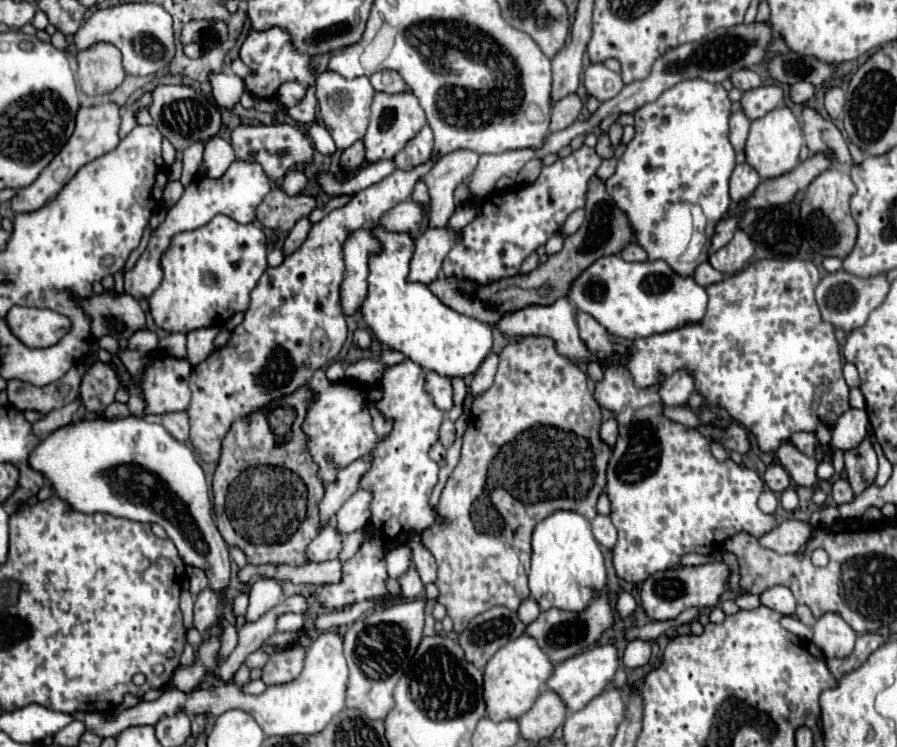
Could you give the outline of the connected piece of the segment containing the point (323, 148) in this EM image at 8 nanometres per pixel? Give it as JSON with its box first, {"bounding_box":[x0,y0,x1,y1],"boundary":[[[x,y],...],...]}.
{"bounding_box":[309,122,337,156],"boundary":[[[313,122],[311,128],[309,128],[309,134],[311,134],[311,138],[313,138],[313,144],[315,144],[317,152],[321,152],[321,154],[325,154],[325,156],[331,156],[331,154],[337,152],[333,138],[329,136],[329,132],[327,132],[321,124]]]}

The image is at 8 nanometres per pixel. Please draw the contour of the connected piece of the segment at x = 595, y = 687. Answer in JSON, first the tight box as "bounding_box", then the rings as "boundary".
{"bounding_box":[547,646,617,712],"boundary":[[[597,646],[593,650],[581,652],[569,660],[557,664],[553,674],[547,680],[547,688],[553,690],[565,702],[567,710],[575,712],[575,710],[581,710],[591,698],[595,698],[597,694],[601,694],[605,690],[605,686],[611,682],[615,670],[617,670],[617,650],[613,646]]]}

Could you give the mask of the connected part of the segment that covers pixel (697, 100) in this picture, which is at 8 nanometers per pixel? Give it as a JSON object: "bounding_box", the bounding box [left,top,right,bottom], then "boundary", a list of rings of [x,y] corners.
{"bounding_box":[605,80,735,276],"boundary":[[[685,80],[665,90],[655,102],[645,104],[635,112],[635,138],[627,144],[627,150],[617,162],[615,174],[605,182],[607,192],[615,204],[627,212],[631,226],[635,228],[635,240],[645,248],[649,260],[665,260],[679,276],[691,276],[703,254],[695,260],[685,262],[683,254],[693,238],[693,216],[689,204],[699,204],[707,218],[707,234],[727,212],[729,198],[729,176],[735,168],[735,150],[727,140],[731,102],[721,84],[709,84],[705,80]]]}

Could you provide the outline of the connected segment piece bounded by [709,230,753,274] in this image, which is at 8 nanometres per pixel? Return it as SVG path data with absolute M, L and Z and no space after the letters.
M737 230L733 240L725 248L715 252L709 258L709 262L715 270L725 272L725 274L733 274L733 272L741 270L751 256L753 256L753 244L751 244L749 236L743 230Z

